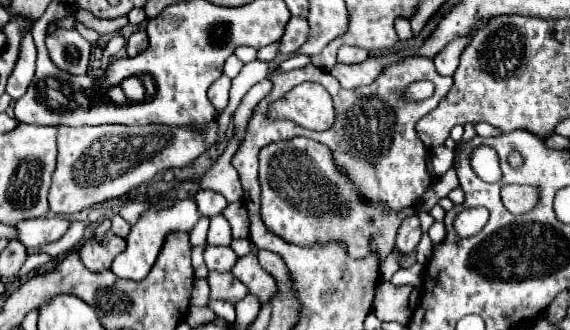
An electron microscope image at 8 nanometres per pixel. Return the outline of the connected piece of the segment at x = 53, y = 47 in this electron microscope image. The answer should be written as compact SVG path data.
M57 28L53 34L47 34L47 50L51 60L71 74L85 74L89 66L91 44L77 32Z

